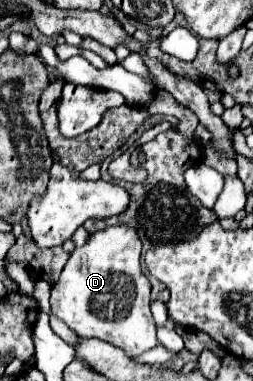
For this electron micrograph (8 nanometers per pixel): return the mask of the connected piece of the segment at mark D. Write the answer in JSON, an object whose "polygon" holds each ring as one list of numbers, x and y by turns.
{"polygon":[[121,224,121,226,109,226,103,230,97,230,87,238,87,242,81,248,75,248,69,256,60,278,51,290,51,314,55,314,59,320,63,320,79,338,99,338,107,344,113,344,129,356,143,354,157,346,155,336,155,322,149,310,151,302,151,282,141,270,141,238,137,236,137,230]]}

